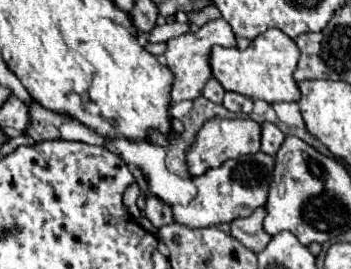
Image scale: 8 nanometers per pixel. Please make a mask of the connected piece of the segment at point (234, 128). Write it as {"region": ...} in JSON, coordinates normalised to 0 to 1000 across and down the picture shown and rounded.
{"region":[[[604,442],[587,450],[581,472],[570,480],[558,524],[547,532],[541,561],[530,569],[536,591],[536,628],[547,658],[575,651],[581,636],[621,621],[644,591],[672,591],[701,569],[729,569],[741,561],[741,509],[746,509],[746,472],[724,442]]]}

